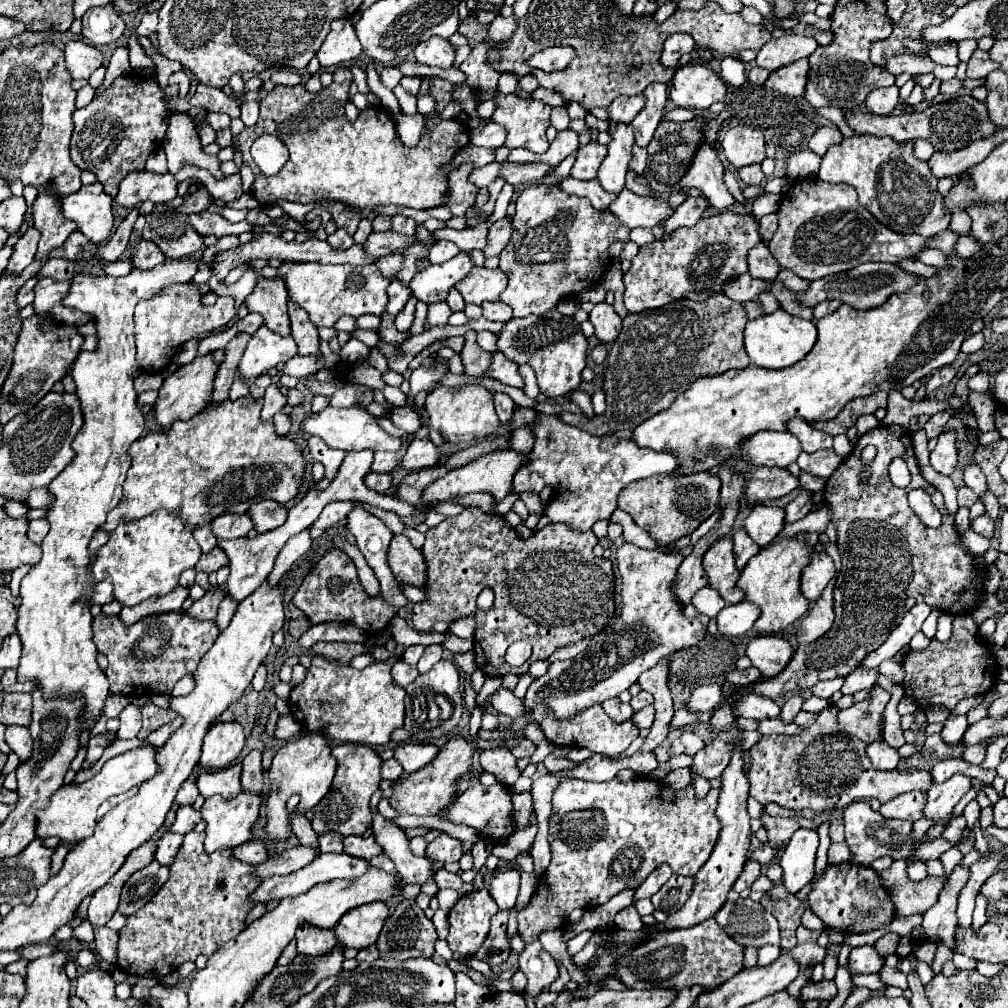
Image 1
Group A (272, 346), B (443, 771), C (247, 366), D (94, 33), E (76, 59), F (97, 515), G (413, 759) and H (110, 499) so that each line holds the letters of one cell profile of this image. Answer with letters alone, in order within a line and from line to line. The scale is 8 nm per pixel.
A C
B
D
E
F H
G

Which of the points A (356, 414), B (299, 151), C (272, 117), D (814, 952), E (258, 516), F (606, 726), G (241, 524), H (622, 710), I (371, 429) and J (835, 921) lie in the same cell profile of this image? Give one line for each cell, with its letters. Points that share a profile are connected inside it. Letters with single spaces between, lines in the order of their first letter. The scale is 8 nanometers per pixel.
A I
B C
D
E
F
G
H
J

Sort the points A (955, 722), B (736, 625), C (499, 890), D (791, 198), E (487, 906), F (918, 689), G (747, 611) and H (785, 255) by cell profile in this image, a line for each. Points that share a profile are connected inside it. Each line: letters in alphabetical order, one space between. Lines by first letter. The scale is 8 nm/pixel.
A
B G
C
D H
E
F

